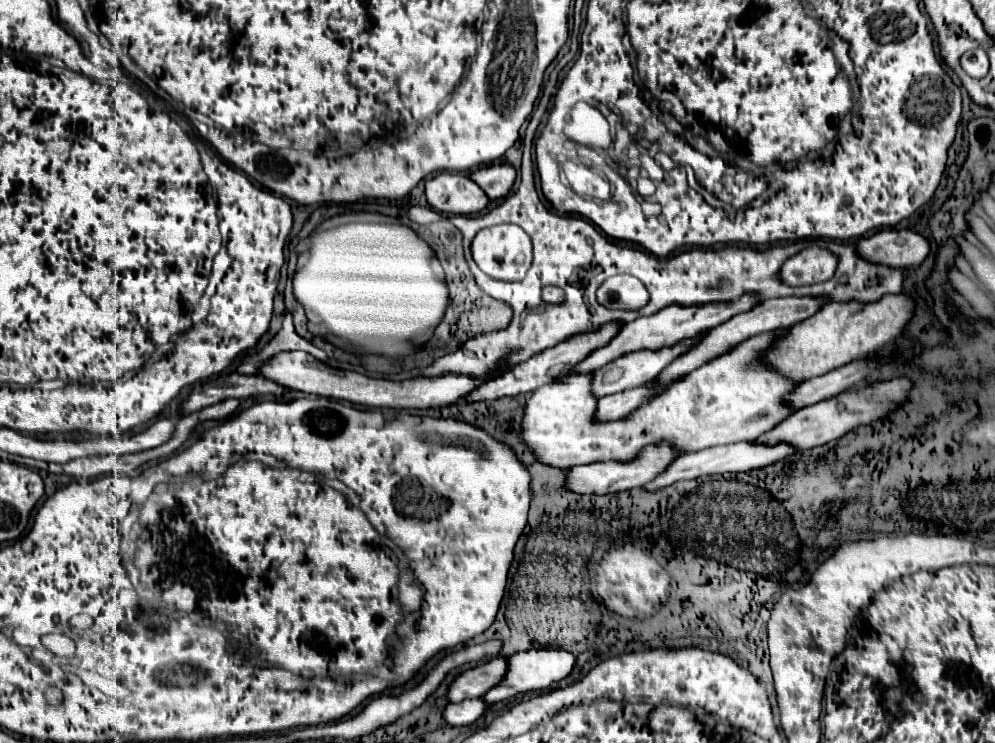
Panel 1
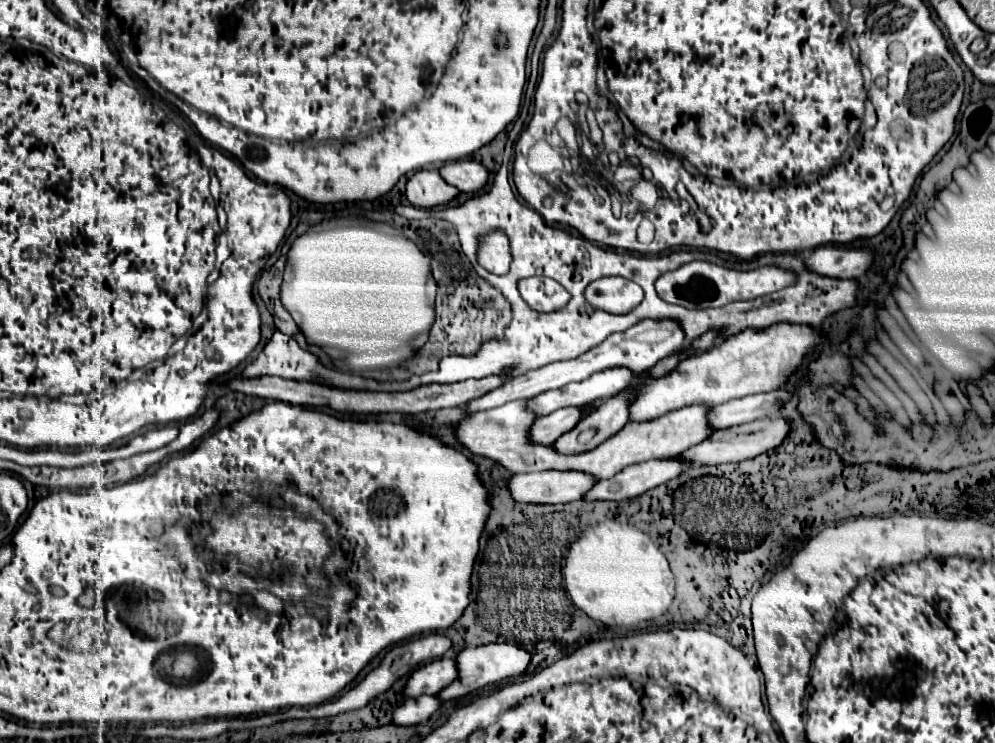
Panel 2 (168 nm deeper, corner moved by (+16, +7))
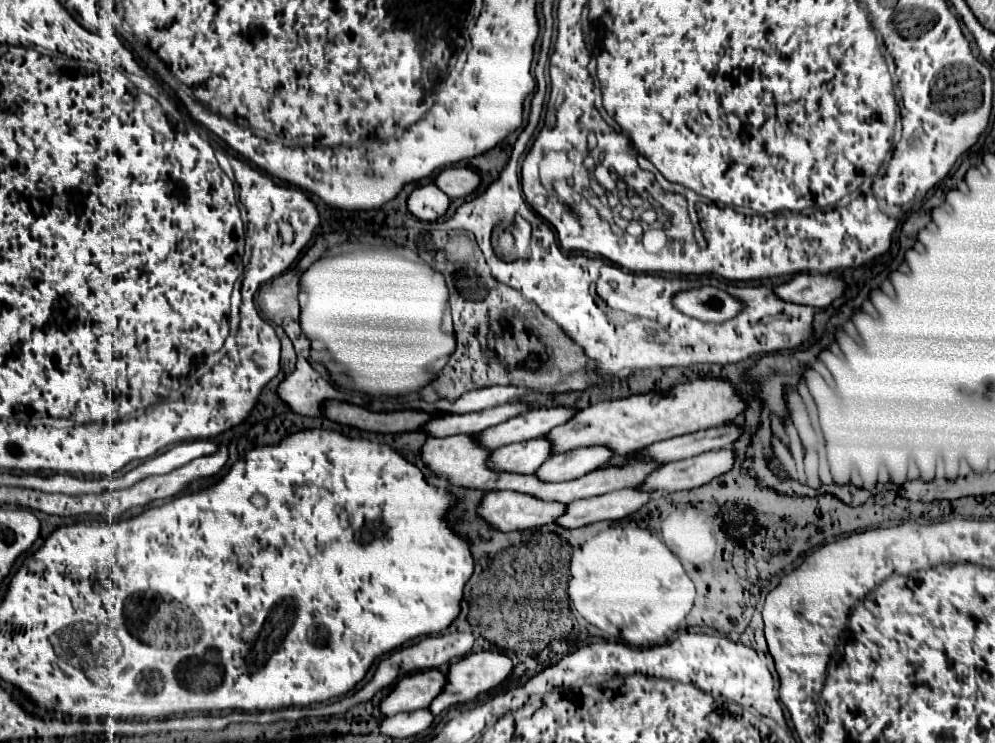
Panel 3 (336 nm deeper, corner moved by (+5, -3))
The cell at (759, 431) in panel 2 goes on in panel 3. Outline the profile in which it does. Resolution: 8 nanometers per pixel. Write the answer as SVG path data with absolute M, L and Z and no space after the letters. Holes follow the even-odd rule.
M711 450L687 460L655 468L637 488L641 492L679 492L699 488L731 470L733 450Z

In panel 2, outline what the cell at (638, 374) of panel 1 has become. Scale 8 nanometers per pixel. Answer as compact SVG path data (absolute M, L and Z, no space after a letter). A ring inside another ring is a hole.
M608 368L608 370L592 374L590 378L582 382L572 382L572 384L566 384L564 388L538 394L530 402L530 410L536 416L546 416L558 408L582 406L596 400L606 400L618 394L620 390L624 390L628 382L632 382L632 370Z

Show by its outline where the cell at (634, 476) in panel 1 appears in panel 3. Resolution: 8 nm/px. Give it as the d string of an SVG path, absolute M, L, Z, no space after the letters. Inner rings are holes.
M487 492L475 514L491 528L501 532L519 532L549 524L565 512L561 502L545 502L519 492Z

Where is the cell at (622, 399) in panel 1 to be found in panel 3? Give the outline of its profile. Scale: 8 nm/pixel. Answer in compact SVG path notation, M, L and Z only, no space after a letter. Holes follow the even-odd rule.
M533 438L519 444L509 444L491 454L487 466L493 472L533 474L551 456L551 442L547 438Z

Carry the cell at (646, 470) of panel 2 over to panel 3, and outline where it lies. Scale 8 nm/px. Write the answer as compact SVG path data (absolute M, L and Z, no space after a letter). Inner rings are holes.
M625 488L619 492L571 502L567 512L555 518L555 524L567 530L573 530L601 520L621 520L637 512L647 502L649 502L647 492L639 492L637 488Z

